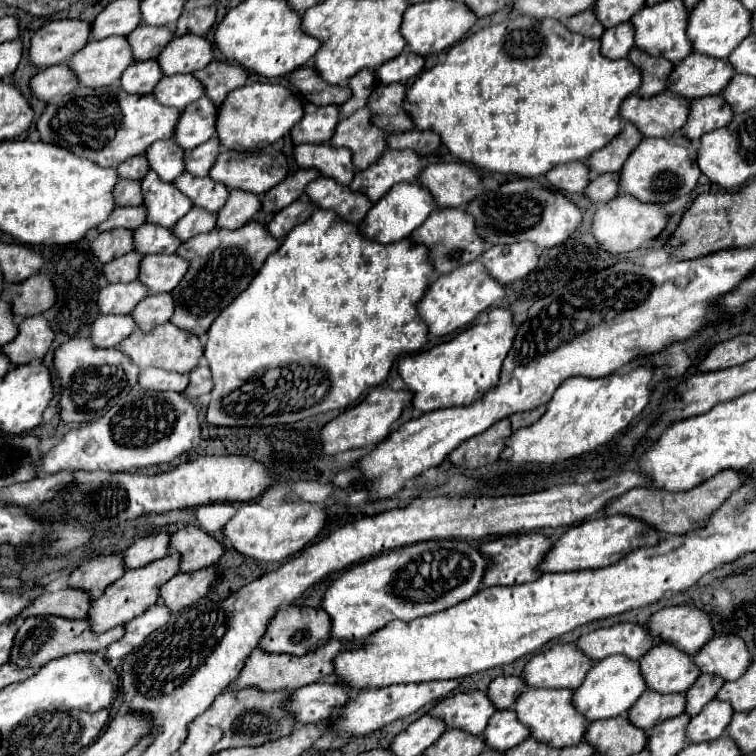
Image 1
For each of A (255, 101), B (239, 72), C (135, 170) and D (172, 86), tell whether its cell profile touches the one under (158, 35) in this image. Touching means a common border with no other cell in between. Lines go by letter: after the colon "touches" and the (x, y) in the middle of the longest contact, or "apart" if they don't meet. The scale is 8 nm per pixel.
A: apart
B: apart
C: apart
D: apart

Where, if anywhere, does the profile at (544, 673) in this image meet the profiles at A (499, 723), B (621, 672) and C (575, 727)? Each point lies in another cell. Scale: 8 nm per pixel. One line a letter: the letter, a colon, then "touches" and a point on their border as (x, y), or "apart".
A: apart
B: touches (585, 676)
C: touches (552, 688)

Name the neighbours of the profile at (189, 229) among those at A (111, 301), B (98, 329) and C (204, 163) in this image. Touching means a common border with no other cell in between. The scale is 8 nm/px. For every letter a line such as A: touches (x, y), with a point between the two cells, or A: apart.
A: apart
B: apart
C: apart

